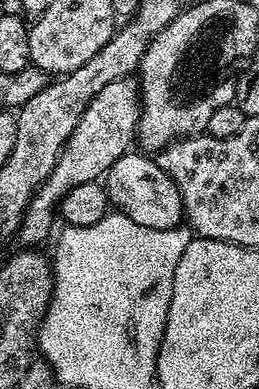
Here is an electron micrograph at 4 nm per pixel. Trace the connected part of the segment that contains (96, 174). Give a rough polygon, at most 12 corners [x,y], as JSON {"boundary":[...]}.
{"boundary":[[106,83],[26,207],[21,246],[53,236],[61,199],[133,148],[140,86]]}

